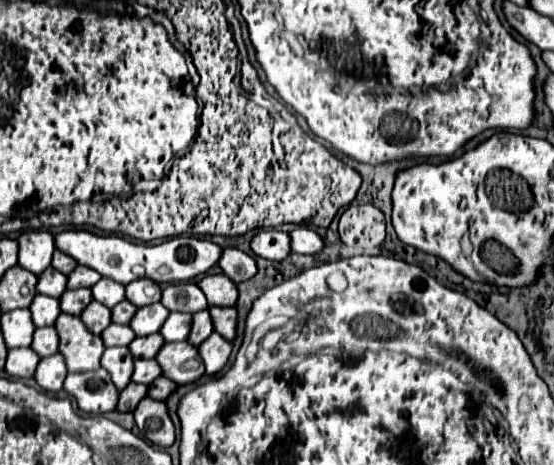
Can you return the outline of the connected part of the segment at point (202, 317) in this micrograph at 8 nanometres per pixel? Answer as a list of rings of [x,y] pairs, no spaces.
[[[203,310],[203,312],[197,312],[193,316],[193,324],[191,324],[191,334],[187,338],[187,342],[191,342],[193,346],[199,346],[207,336],[211,336],[213,332],[213,324],[211,324],[211,318],[209,318],[209,312]]]

